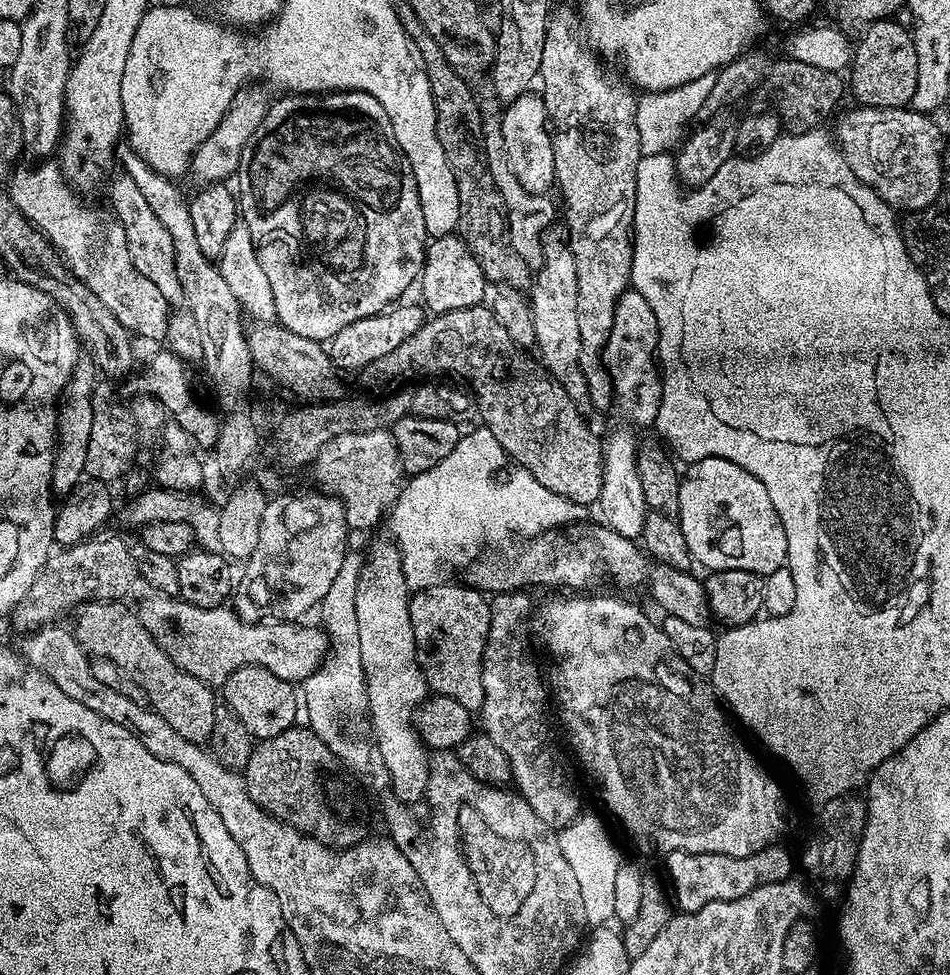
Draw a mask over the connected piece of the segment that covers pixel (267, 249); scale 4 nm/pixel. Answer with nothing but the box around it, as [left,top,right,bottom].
[234,90,430,342]

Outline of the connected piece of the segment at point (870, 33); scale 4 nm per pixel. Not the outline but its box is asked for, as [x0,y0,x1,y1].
[850,18,918,108]

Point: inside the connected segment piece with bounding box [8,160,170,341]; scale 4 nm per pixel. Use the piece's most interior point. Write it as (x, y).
(92, 243)

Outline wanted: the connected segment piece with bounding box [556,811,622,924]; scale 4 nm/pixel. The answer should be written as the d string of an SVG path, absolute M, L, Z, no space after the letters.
M585 811L571 820L565 828L559 829L556 844L560 847L560 856L576 883L576 892L580 895L580 904L584 907L584 916L592 924L600 924L612 916L612 890L614 874L622 860L616 857L616 844L608 837L604 824L594 813Z

